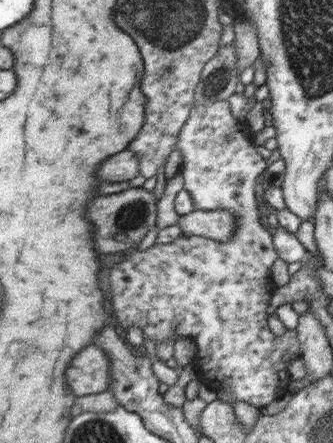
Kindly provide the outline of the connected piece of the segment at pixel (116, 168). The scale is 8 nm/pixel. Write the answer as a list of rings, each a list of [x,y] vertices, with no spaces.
[[[121,150],[120,153],[104,159],[96,169],[96,178],[105,182],[122,182],[138,175],[138,159],[132,151]]]

